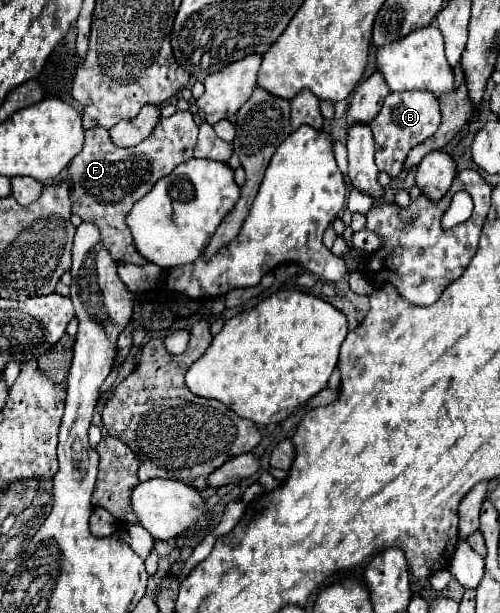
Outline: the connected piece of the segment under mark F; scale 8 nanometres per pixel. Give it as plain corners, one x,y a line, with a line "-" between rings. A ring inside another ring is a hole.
175,112
169,118
161,118
151,136
129,150
117,148
105,128
89,128
85,132
83,148
71,160
65,180
71,184
73,212
79,214
81,220
93,220
101,228
101,242
111,252
115,262
145,264
145,258
141,258
135,250
131,230
125,224
125,214
153,188
161,176
171,174
175,166
193,158
195,142
197,124
191,112

